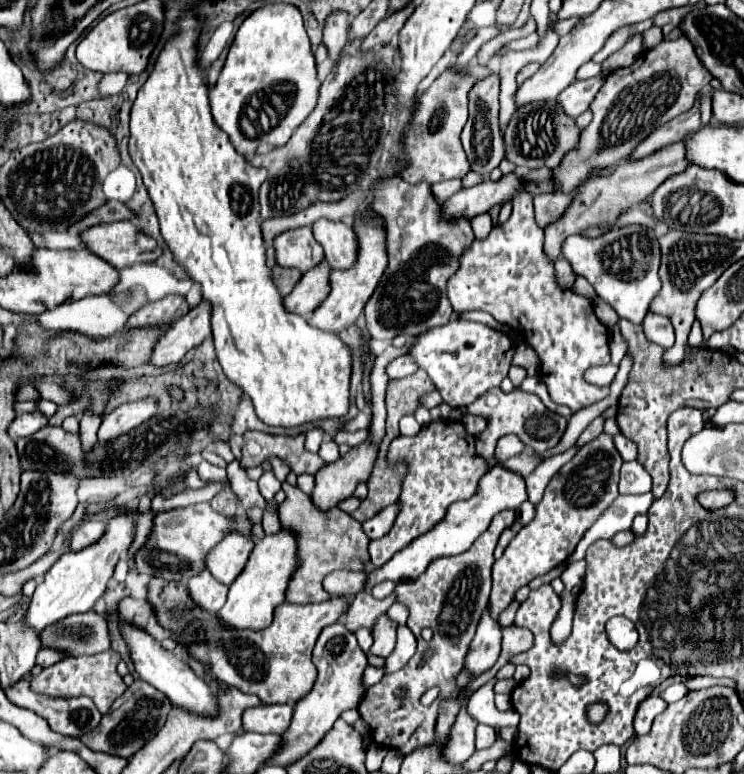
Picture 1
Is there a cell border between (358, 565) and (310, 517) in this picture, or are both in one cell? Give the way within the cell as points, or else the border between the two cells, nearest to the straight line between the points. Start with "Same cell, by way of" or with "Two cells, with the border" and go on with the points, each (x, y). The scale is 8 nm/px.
Same cell, by way of (335, 546)

